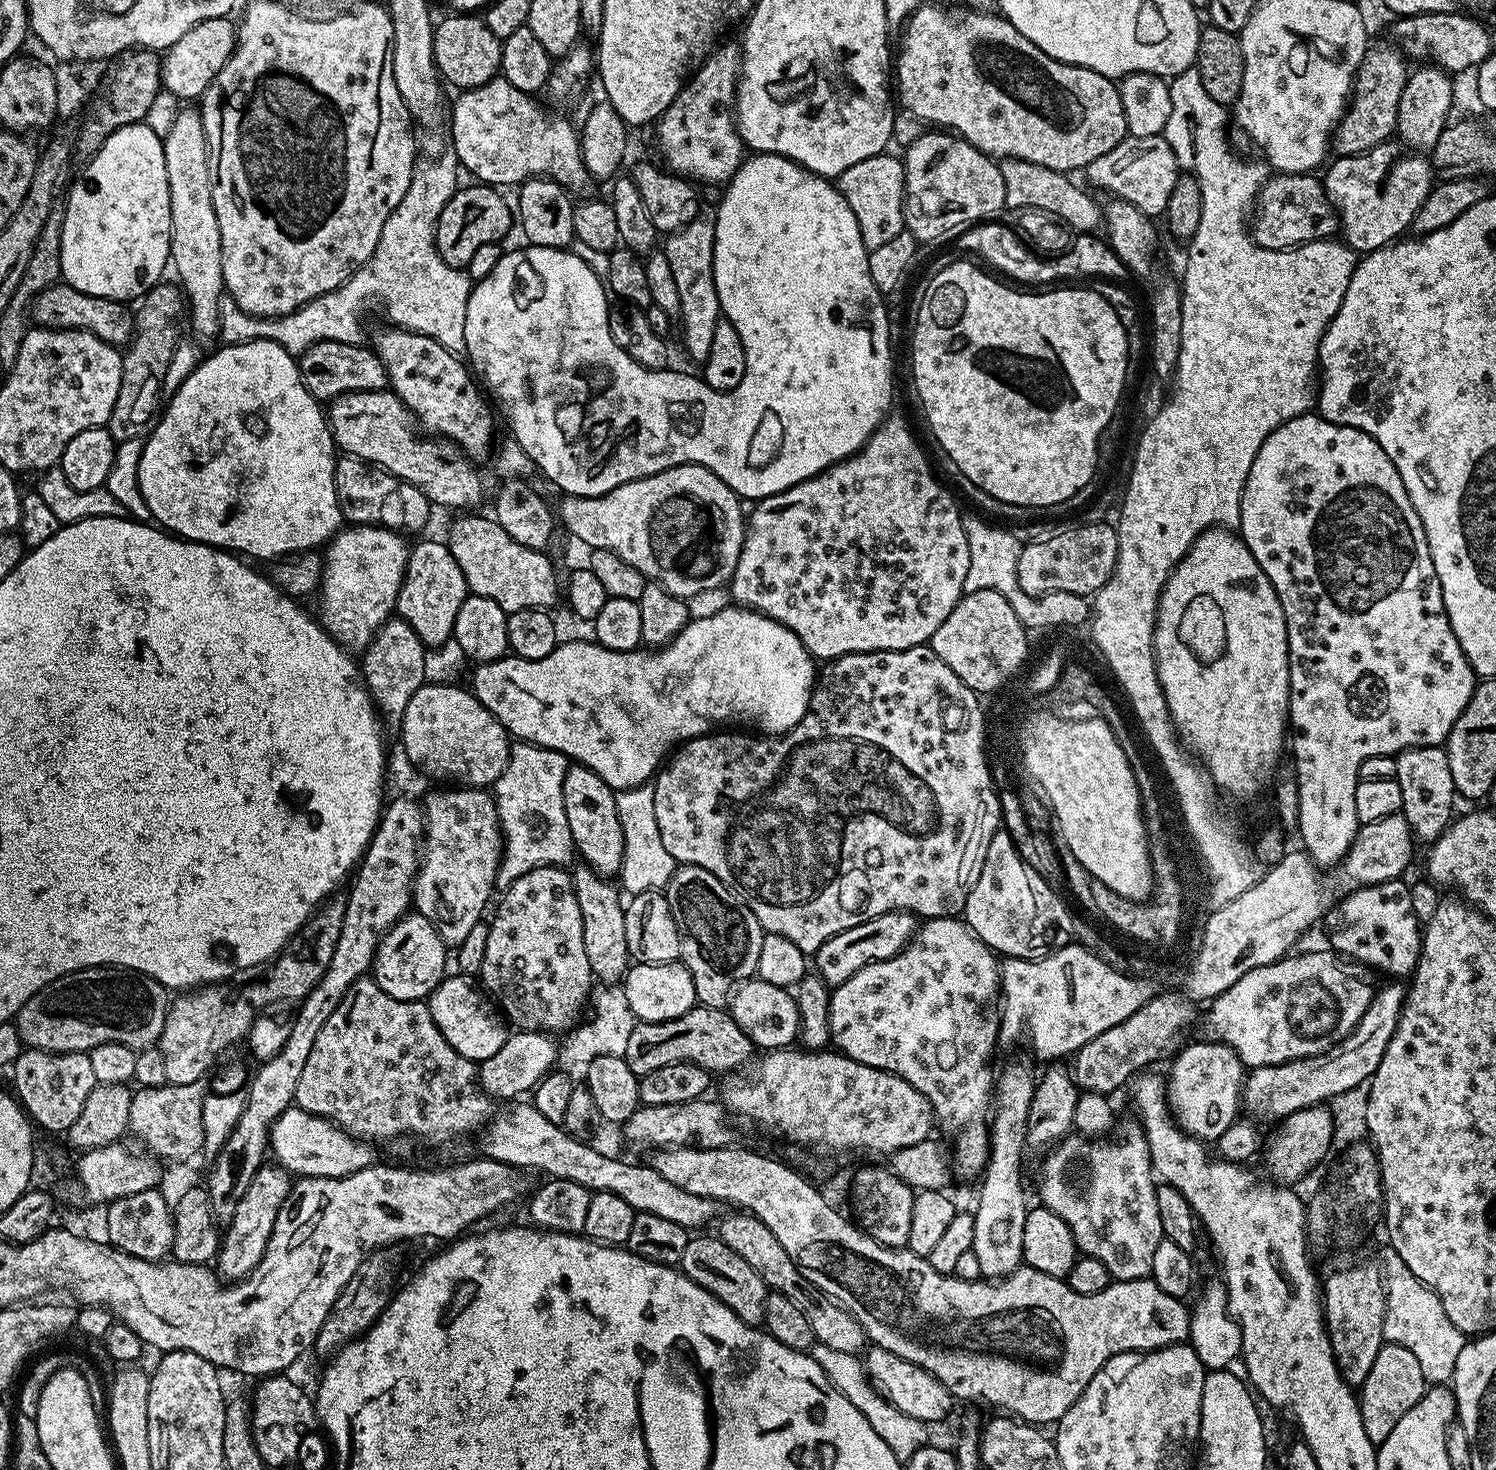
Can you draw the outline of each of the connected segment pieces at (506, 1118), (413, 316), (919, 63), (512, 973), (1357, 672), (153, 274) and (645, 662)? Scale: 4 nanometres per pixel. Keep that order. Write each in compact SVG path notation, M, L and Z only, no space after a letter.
M508 1102L501 1108L504 1109L501 1112L499 1109L493 1115L479 1137L480 1148L484 1151L481 1153L489 1160L497 1160L521 1170L538 1168L548 1178L578 1182L592 1192L618 1194L618 1198L623 1198L626 1206L636 1212L658 1214L658 1218L678 1222L678 1226L689 1230L707 1229L704 1227L721 1215L722 1205L719 1200L702 1198L698 1194L682 1190L682 1186L674 1186L674 1182L662 1178L662 1174L658 1174L651 1163L631 1164L628 1160L619 1160L616 1156L607 1156L606 1153L591 1148L591 1143L575 1140L561 1125L538 1114L538 1110L530 1102Z
M448 146L431 158L417 159L410 178L410 186L406 186L406 194L402 194L402 202L394 206L390 218L386 218L386 226L382 226L382 238L378 238L378 246L374 246L374 254L348 279L340 288L330 294L322 294L306 306L294 310L285 316L261 318L251 316L235 306L228 306L222 312L222 340L225 345L245 344L248 340L273 340L285 348L287 352L299 354L323 340L330 342L346 342L359 344L365 338L360 329L364 315L371 308L381 308L388 315L387 323L408 332L417 332L438 341L446 350L460 354L464 352L464 335L466 334L466 306L472 293L473 281L469 280L465 269L450 266L440 256L436 248L436 223L440 221L446 202L458 190L456 184L458 161L456 152Z
M928 2L921 3L920 7L917 8L911 16L908 17L906 23L903 25L902 33L904 32L904 41L900 44L900 57L895 57L894 60L894 84L900 87L900 96L898 92L898 100L904 103L904 108L912 116L917 116L920 120L925 120L925 125L935 126L940 130L951 130L955 135L959 136L961 140L969 140L979 152L984 152L987 156L993 158L1011 158L1013 160L1025 160L1026 162L1034 162L1038 166L1046 166L1050 170L1055 172L1063 172L1065 174L1075 173L1075 168L1080 170L1087 169L1090 162L1094 162L1094 158L1102 158L1102 154L1110 154L1110 150L1114 150L1114 146L1118 146L1118 142L1122 142L1128 135L1128 128L1126 122L1126 114L1123 113L1122 98L1120 97L1120 89L1117 81L1106 78L1102 74L1098 74L1094 70L1089 68L1083 68L1082 66L1074 66L1073 64L1067 64L1061 60L1055 60L1050 58L1050 54L1046 54L1042 50L1038 50L1038 46L1034 46L1034 42L1030 42L1030 38L1025 38L1022 34L1018 34L1018 30L1014 30L1014 26L1010 26L1010 22L1004 19L999 14L993 14L992 12L980 12L971 11L964 6L958 6L958 8L944 9L940 4L928 4Z
M549 866L522 874L522 878L501 895L504 897L496 908L496 917L488 924L486 954L478 976L481 981L484 979L483 987L494 997L507 1023L521 1032L557 1034L570 1027L579 1018L588 1000L588 991L594 985L590 958L586 958L584 915L578 906L576 885L564 871L563 867Z
M1319 414L1295 416L1293 420L1280 424L1268 435L1266 442L1262 442L1254 458L1254 466L1250 466L1250 474L1242 490L1238 535L1250 554L1254 554L1258 566L1262 566L1266 578L1270 578L1270 586L1274 586L1286 618L1290 674L1290 756L1292 752L1292 764L1296 767L1294 779L1298 786L1296 828L1304 843L1301 844L1303 851L1308 853L1312 863L1328 870L1343 861L1349 846L1354 842L1356 831L1360 829L1361 822L1354 810L1354 790L1356 781L1360 779L1362 762L1375 756L1395 756L1405 748L1443 745L1454 722L1458 722L1462 710L1466 710L1466 702L1470 702L1474 694L1478 677L1448 621L1442 586L1430 558L1430 546L1426 542L1426 530L1418 518L1418 510L1414 510L1398 470L1394 470L1394 462L1386 458L1386 450L1382 450L1382 446L1378 446L1370 434L1350 426L1338 426Z
M143 122L116 128L114 134L102 142L102 146L92 155L91 160L83 165L80 177L73 179L67 185L68 201L62 204L64 209L64 221L62 222L62 270L60 271L63 283L69 284L74 290L82 294L90 294L98 298L110 298L121 302L131 301L131 296L135 298L143 297L145 292L161 283L164 267L167 269L170 264L170 186L166 178L166 154L164 153L164 141L150 126Z
M612 598L602 608L598 618L592 621L592 628L599 644L591 644L588 640L568 640L557 643L555 650L546 658L527 660L515 654L505 654L500 660L477 663L472 672L473 680L470 683L471 691L476 693L478 702L502 722L504 729L508 731L509 737L525 744L537 744L543 748L549 748L560 752L568 757L569 761L586 766L598 774L614 790L627 790L637 788L639 784L649 783L660 771L662 765L669 759L670 753L686 740L693 740L699 736L706 736L709 732L719 729L727 720L737 720L737 725L757 724L759 731L764 734L783 734L788 732L802 718L808 709L808 703L812 697L813 687L818 679L818 664L813 657L808 655L806 646L802 646L795 634L786 626L782 626L777 620L771 620L769 616L763 616L753 608L743 606L731 606L732 608L720 608L709 616L700 616L689 619L688 625L677 634L671 644L657 647L655 650L644 650L648 652L628 652L642 642L642 614L636 600L626 598Z

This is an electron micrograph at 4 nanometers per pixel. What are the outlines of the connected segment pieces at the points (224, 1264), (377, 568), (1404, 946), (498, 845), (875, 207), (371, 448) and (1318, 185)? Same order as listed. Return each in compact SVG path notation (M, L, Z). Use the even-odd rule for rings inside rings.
M272 1162L261 1164L254 1178L250 1178L250 1186L246 1186L246 1194L242 1194L238 1210L234 1210L234 1218L223 1229L220 1251L214 1261L215 1271L225 1281L243 1280L254 1271L258 1262L262 1262L262 1254L266 1254L266 1246L274 1230L274 1218L278 1218L278 1210L282 1202L286 1202L293 1183L290 1173Z
M354 524L351 526L341 527L340 531L328 541L326 547L323 549L322 555L324 557L324 573L320 579L320 586L318 589L318 597L320 596L320 612L318 611L318 619L320 627L324 628L328 633L338 641L341 648L345 650L363 650L367 648L368 644L371 643L376 633L382 625L395 613L396 610L396 599L400 593L400 587L404 581L404 571L408 565L408 554L410 551L409 541L404 541L405 537L401 535L399 531L390 528L379 528L377 524Z
M1403 879L1391 880L1359 888L1340 897L1326 917L1331 951L1341 957L1349 956L1368 968L1377 968L1388 978L1411 977L1420 961L1422 924L1412 913L1409 885L1404 883Z
M454 787L456 788L444 788L441 792L432 792L428 797L423 797L422 859L414 885L415 911L436 927L440 937L449 946L461 945L475 924L482 920L484 907L496 888L496 871L500 869L500 860L504 855L504 834L495 795L484 788Z
M881 154L862 158L862 162L854 162L850 170L842 170L838 178L838 187L842 198L846 198L846 206L854 210L854 218L858 218L858 226L862 230L862 242L869 252L878 250L878 246L890 242L899 232L905 231L904 227L904 162L899 155L888 156Z
M381 390L378 392L347 392L345 396L337 396L335 400L331 401L326 408L326 419L328 421L328 427L332 430L332 439L336 441L336 447L343 455L356 456L360 460L365 460L371 464L378 465L382 470L386 470L390 474L394 474L399 480L405 480L410 482L414 486L418 486L426 494L426 498L436 506L441 504L444 508L460 508L456 510L472 510L476 503L480 500L480 495L483 494L484 488L480 485L480 476L476 473L477 465L473 461L469 460L459 448L450 440L443 438L429 438L427 435L418 433L417 425L414 423L414 417L404 403L396 396L396 393L391 390Z
M1281 172L1269 175L1260 188L1250 220L1252 241L1270 250L1297 248L1311 240L1327 240L1338 232L1338 213L1328 200L1319 175Z

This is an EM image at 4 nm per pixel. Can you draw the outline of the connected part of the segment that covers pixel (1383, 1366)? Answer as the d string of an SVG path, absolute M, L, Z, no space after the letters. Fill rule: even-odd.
M1384 1343L1378 1350L1378 1358L1374 1358L1374 1366L1370 1374L1366 1374L1366 1382L1358 1390L1362 1426L1366 1426L1366 1438L1379 1445L1390 1438L1394 1426L1410 1406L1414 1406L1422 1399L1426 1391L1426 1383L1422 1376L1422 1369L1418 1366L1418 1359L1404 1346Z

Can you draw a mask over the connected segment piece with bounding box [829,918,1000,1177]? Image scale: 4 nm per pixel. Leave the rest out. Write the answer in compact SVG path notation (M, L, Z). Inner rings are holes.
M928 918L917 927L916 935L912 937L912 941L904 947L894 958L886 958L885 960L876 960L873 964L867 964L862 970L858 970L858 974L854 974L854 978L850 978L846 982L835 985L831 989L831 1000L829 1002L829 1034L831 1043L834 1045L835 1051L842 1052L854 1062L862 1062L866 1066L874 1066L883 1072L894 1074L898 1078L902 1078L906 1082L910 1082L910 1086L914 1086L914 1090L918 1090L918 1094L922 1094L930 1102L932 1107L932 1115L948 1132L960 1132L960 1137L956 1140L956 1156L954 1152L954 1170L966 1176L977 1177L983 1173L985 1164L988 1161L989 1151L989 1129L984 1128L980 1124L976 1124L984 1115L987 1117L990 1112L990 1105L994 1100L994 1070L992 1072L992 1051L998 1048L998 1012L995 1007L984 1008L992 999L997 999L1000 990L1000 964L998 963L997 953L985 946L982 941L968 928L963 919L960 918Z

